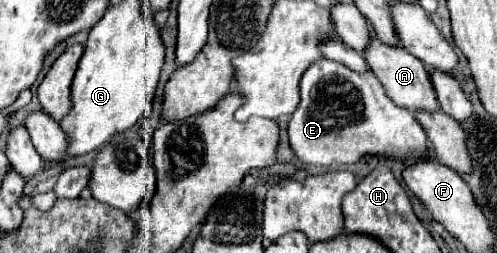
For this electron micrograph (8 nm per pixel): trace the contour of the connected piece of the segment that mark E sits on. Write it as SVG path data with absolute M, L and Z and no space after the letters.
M326 58L312 64L300 80L300 104L288 122L288 136L306 166L352 164L364 154L382 154L400 162L430 160L428 136L414 112L396 106L372 72L356 74Z

